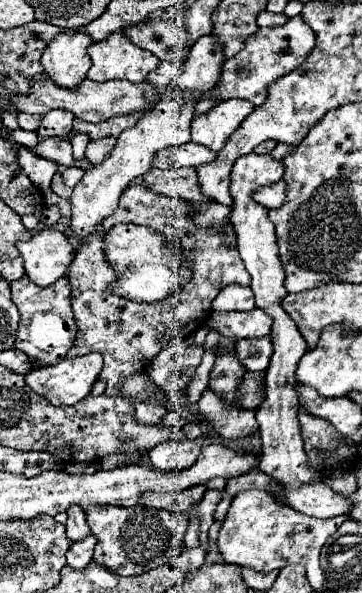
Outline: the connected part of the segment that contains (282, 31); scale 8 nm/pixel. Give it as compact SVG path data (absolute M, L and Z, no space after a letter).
M300 16L288 18L288 22L282 26L258 28L258 32L246 38L244 48L234 58L224 60L222 76L212 90L202 92L202 94L196 90L184 90L184 98L196 100L196 102L202 102L208 98L214 98L216 102L242 98L242 100L252 102L254 106L262 106L262 102L266 102L266 96L268 96L268 86L276 82L280 76L286 76L288 72L298 68L312 52L314 44L316 44L314 30L310 30L310 26L306 26L306 22L302 22Z

